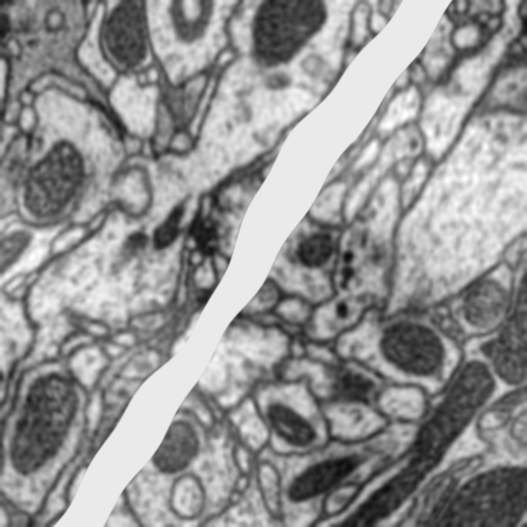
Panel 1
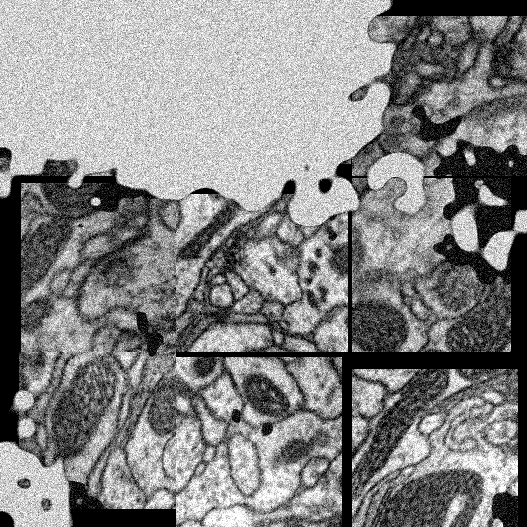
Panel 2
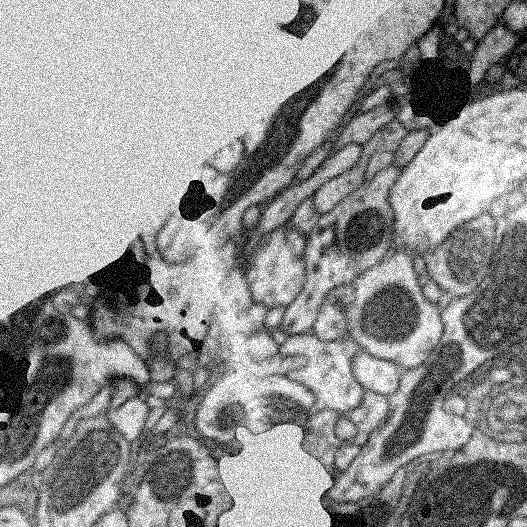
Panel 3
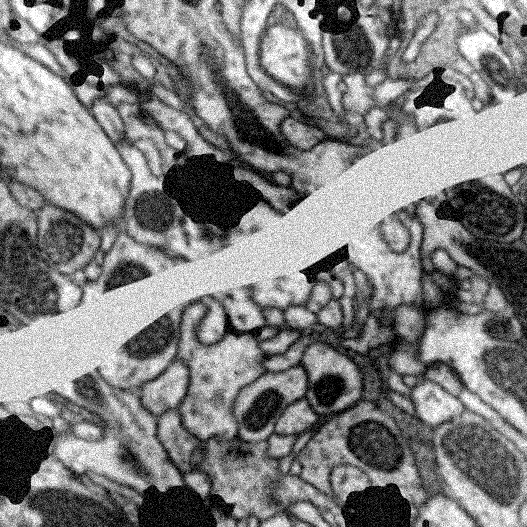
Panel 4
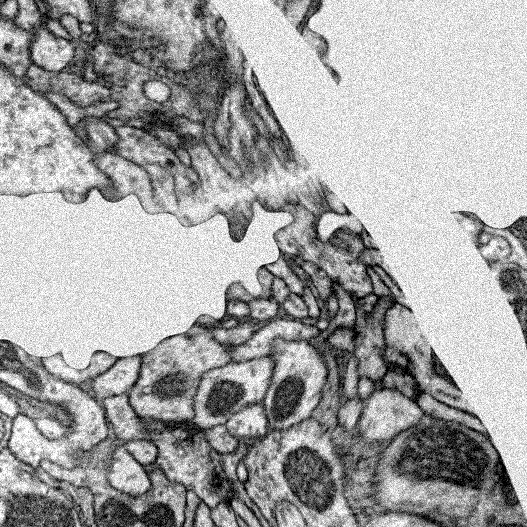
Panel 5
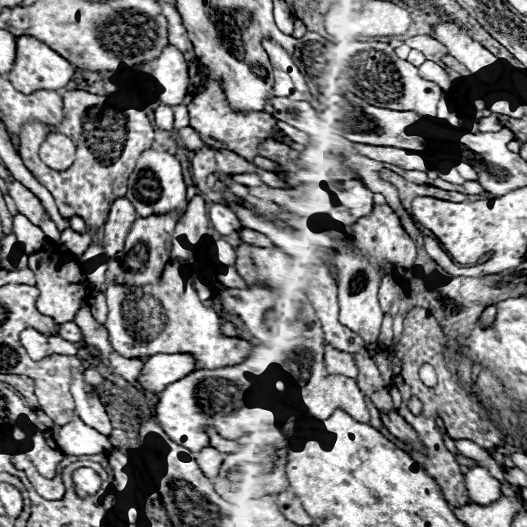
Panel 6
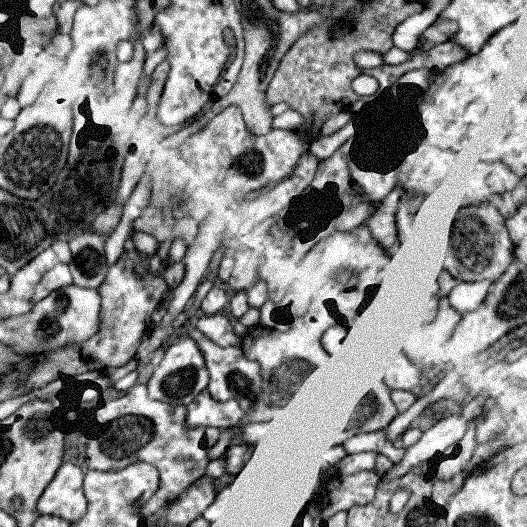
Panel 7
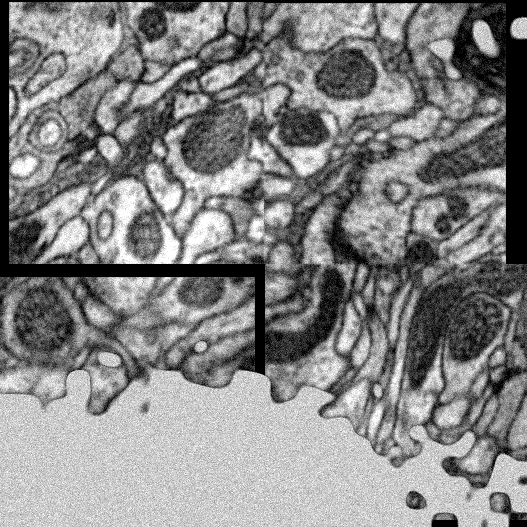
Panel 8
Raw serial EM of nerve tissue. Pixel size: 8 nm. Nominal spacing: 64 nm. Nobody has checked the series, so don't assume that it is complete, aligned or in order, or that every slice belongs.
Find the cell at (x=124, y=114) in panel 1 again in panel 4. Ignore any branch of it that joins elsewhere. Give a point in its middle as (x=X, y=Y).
(x=358, y=98)

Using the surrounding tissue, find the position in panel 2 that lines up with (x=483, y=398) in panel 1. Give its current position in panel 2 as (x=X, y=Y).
(x=435, y=399)

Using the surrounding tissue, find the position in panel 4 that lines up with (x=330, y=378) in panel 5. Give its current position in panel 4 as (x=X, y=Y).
(x=371, y=375)

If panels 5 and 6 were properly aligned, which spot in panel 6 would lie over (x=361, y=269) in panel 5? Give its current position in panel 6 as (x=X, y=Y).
(x=298, y=153)

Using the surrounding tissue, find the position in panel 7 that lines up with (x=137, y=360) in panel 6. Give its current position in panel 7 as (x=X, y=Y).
(x=395, y=399)

